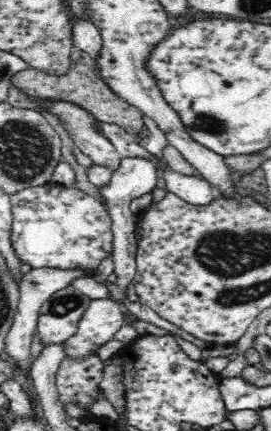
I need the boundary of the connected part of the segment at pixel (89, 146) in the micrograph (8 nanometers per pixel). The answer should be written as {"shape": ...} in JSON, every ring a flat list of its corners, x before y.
{"shape":[[34,97,33,101,42,107,39,113,51,113,57,119,74,147,88,155,95,164,111,168,111,171,116,171,120,166,120,154,107,136,100,132,100,125,91,112,71,101,39,97]]}

